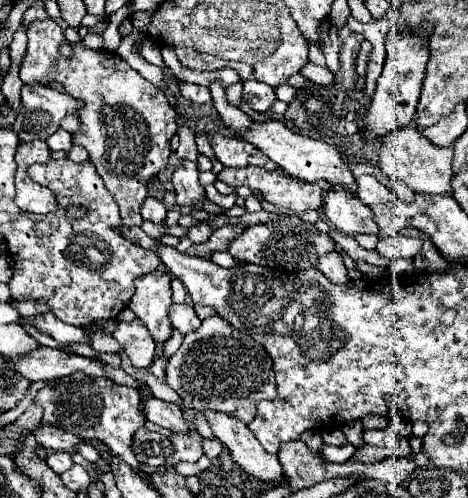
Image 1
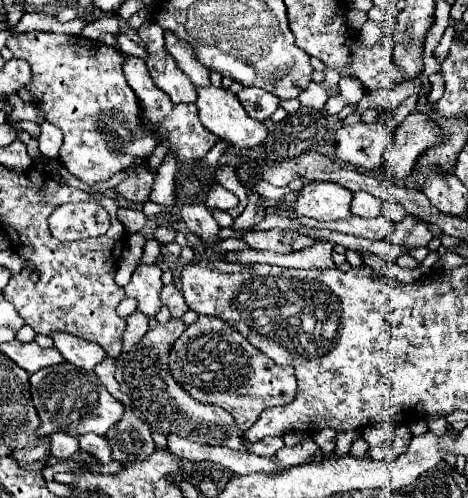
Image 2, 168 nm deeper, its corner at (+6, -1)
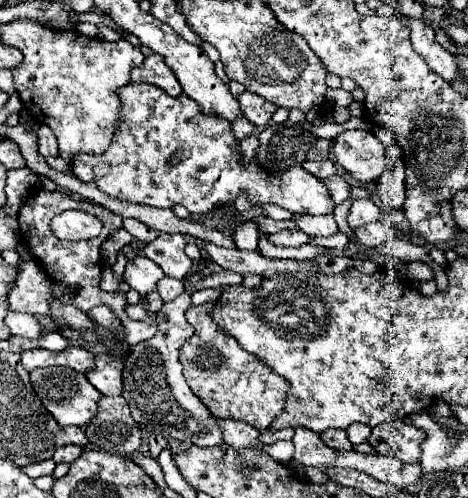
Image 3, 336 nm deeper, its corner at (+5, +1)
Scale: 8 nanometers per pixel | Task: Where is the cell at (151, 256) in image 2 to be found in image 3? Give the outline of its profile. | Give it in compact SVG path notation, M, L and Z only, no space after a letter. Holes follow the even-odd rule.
M105 265L103 267L103 279L101 279L101 285L99 285L103 291L117 291L119 289L119 281L117 277L111 273L111 267Z

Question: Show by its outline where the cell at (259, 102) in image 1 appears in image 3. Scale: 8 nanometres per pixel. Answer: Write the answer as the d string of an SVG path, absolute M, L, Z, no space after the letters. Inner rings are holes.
M245 91L241 97L239 97L239 105L241 105L241 113L257 127L263 127L267 125L267 121L271 119L273 111L277 109L275 105L271 105L269 101L265 101L263 97L257 97L255 93L249 93Z

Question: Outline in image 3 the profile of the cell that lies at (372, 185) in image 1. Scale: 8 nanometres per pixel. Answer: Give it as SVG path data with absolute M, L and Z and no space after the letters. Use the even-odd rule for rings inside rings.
M357 199L351 205L349 217L347 217L347 225L351 231L365 227L367 223L373 223L379 219L379 209L375 207L375 203L371 199Z

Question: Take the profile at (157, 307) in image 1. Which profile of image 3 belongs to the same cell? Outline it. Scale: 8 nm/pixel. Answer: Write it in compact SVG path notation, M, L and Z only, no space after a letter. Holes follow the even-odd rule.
M135 255L127 261L125 267L125 283L129 283L131 289L139 291L143 297L155 289L155 283L163 277L163 271L157 263L149 261L145 255Z

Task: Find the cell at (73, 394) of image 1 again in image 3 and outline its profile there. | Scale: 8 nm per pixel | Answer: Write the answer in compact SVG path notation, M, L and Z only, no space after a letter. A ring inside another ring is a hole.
M49 367L49 369L31 371L29 375L31 375L31 385L33 385L37 397L41 399L45 409L57 419L59 425L83 427L85 421L89 421L93 417L93 413L97 411L97 399L101 395L97 393L97 389L93 389L93 385L87 381L87 377L83 373L77 373L73 369Z

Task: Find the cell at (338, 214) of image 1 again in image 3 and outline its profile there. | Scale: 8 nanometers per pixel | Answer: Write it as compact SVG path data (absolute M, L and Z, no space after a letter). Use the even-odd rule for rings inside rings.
M129 83L123 89L117 89L115 93L121 101L121 119L115 125L113 141L99 155L77 153L73 157L71 171L79 181L83 183L93 181L93 167L97 163L109 163L113 165L113 171L101 177L97 181L97 187L109 197L115 197L125 203L139 203L139 205L159 207L159 209L169 209L175 203L179 203L193 215L207 215L217 207L233 205L235 199L241 193L245 193L251 205L273 203L293 213L307 213L307 215L325 215L333 211L333 199L329 197L325 185L321 185L321 181L313 177L309 171L305 171L301 165L293 165L281 173L269 173L255 161L245 165L239 149L239 141L231 131L231 123L225 121L225 117L205 115L191 97L185 97L185 93L171 97L163 89L145 83Z

